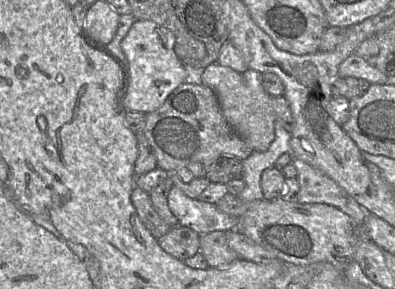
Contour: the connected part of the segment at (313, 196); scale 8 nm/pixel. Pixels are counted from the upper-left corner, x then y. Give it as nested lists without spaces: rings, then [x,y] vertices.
[[[294,158],[299,182],[299,203],[322,203],[337,207],[359,227],[367,211],[332,178],[303,160]]]

